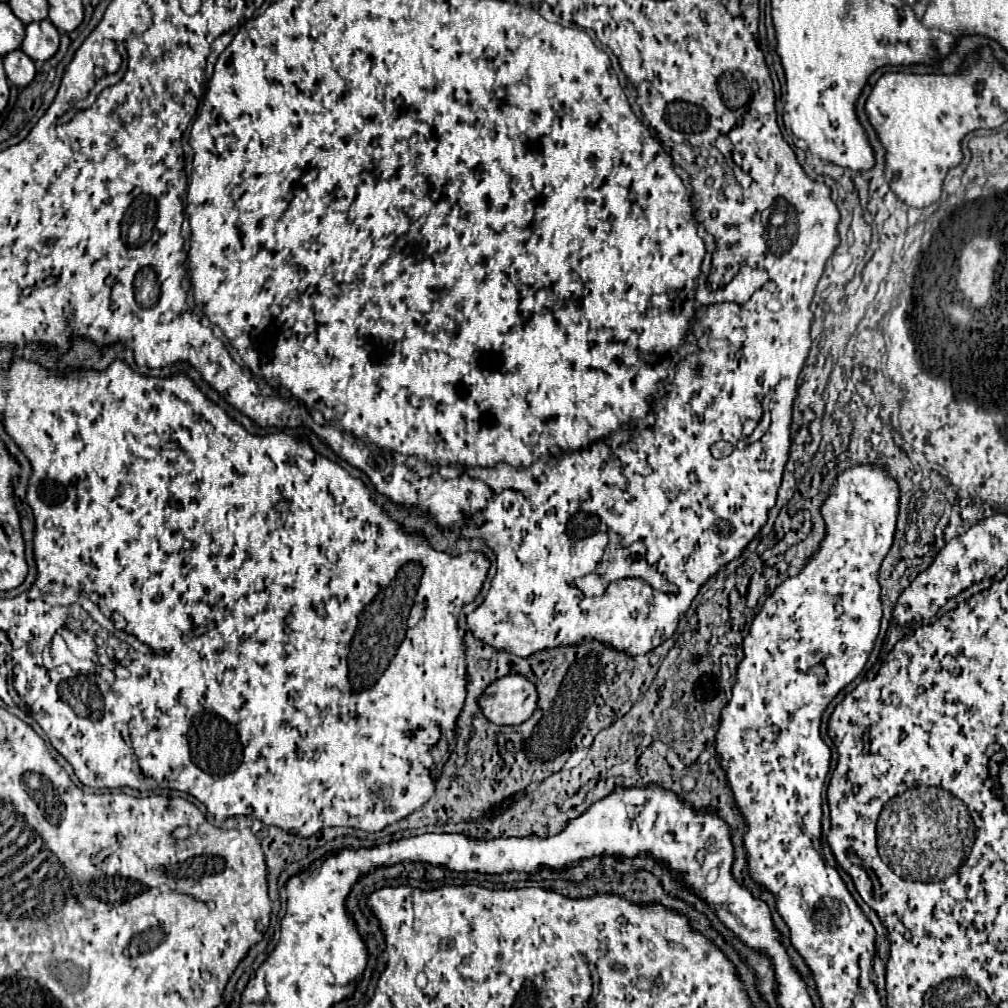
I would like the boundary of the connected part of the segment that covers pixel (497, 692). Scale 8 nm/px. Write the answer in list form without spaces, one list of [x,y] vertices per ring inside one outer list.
[[[505,675],[505,677],[493,681],[485,689],[485,693],[479,699],[479,705],[483,709],[483,715],[489,721],[497,723],[497,725],[521,725],[537,709],[537,687],[527,677],[521,677],[521,675]]]

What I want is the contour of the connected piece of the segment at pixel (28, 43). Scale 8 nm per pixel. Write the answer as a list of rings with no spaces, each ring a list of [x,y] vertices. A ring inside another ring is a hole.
[[[43,19],[43,21],[37,21],[37,23],[29,23],[27,25],[27,35],[23,39],[21,49],[35,63],[45,63],[59,49],[59,31],[57,31],[57,27],[49,19]]]

